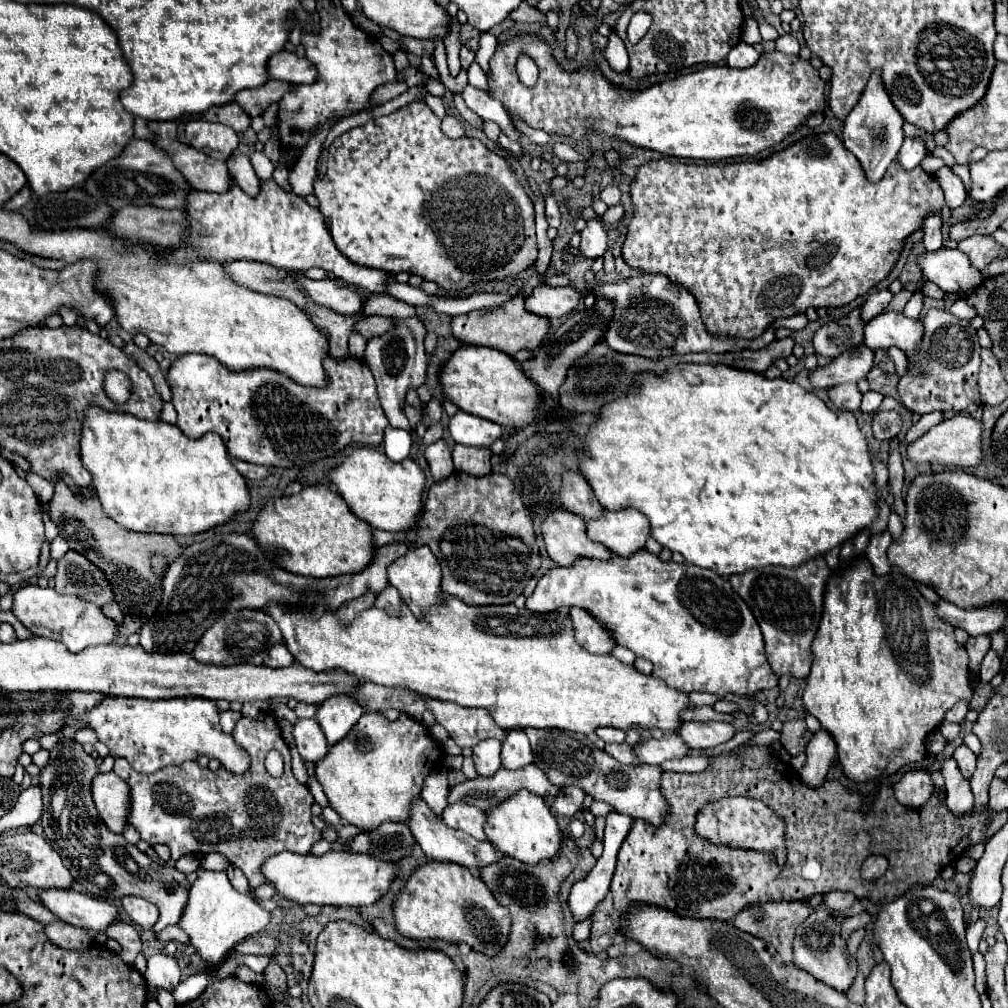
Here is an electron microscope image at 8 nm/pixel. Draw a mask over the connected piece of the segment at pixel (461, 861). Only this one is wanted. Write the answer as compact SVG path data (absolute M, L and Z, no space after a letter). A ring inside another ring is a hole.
M416 799L412 803L410 811L412 811L412 815L410 815L408 827L412 829L416 843L422 847L422 851L428 859L440 861L440 863L456 863L462 867L476 867L476 869L482 869L482 867L498 861L496 849L490 841L478 841L458 829L448 829L448 825L436 813L432 813L432 809L422 799Z

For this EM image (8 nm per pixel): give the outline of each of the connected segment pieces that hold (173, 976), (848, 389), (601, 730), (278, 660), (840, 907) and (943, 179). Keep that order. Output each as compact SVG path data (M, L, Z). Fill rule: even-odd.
M164 953L150 957L144 977L150 985L162 987L172 993L176 989L176 985L180 983L180 967L178 967L176 957L164 955Z
M842 383L834 385L830 389L830 399L836 409L846 409L846 411L856 411L860 407L862 393L856 383Z
M598 727L596 735L600 739L604 739L606 743L622 743L626 739L626 733L622 729L614 729L614 727Z
M276 643L276 645L268 651L264 663L266 663L268 667L286 667L286 665L294 663L294 657L292 657L292 653L288 651L288 647L286 647L284 643Z
M832 891L824 897L824 905L828 905L834 911L844 911L844 909L852 907L854 901L856 901L854 893L842 893L842 891Z
M942 167L940 171L936 171L936 179L940 187L944 189L946 205L950 209L958 209L966 201L966 189L964 189L962 179L950 167Z

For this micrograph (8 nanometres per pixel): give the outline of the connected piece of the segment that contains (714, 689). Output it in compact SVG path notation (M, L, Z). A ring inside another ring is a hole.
M648 551L632 557L612 555L608 561L580 559L574 567L554 567L540 577L534 593L526 599L530 611L556 611L560 607L584 607L598 621L602 621L614 635L618 645L624 645L654 663L654 677L664 679L670 687L680 691L708 691L714 695L754 695L762 689L778 687L778 677L766 663L762 631L750 613L750 607L732 589L730 581L712 569L702 569L690 563L664 563Z

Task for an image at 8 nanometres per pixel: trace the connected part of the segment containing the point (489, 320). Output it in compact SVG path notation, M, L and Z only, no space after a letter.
M514 297L512 301L508 301L502 307L470 311L470 313L464 313L464 315L458 315L452 319L452 331L454 331L456 339L460 339L462 343L494 347L508 355L514 355L520 349L536 349L542 343L542 339L546 337L548 329L550 329L550 319L530 313L524 307L522 297Z

